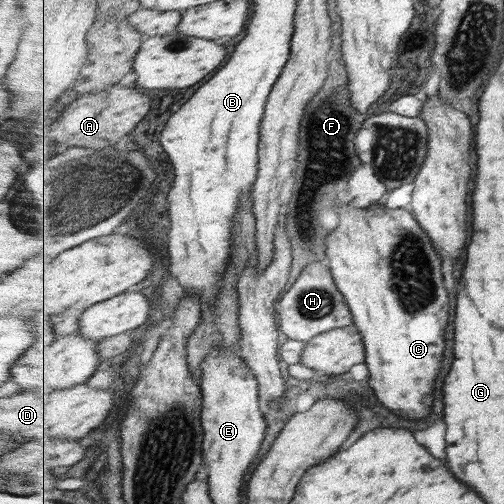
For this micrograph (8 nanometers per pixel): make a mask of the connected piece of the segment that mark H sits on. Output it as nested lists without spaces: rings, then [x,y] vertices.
[[[326,261],[313,262],[293,283],[291,289],[281,296],[277,304],[280,332],[288,339],[309,343],[324,332],[346,327],[354,323],[353,313],[349,309],[348,300],[337,288],[332,270]]]

